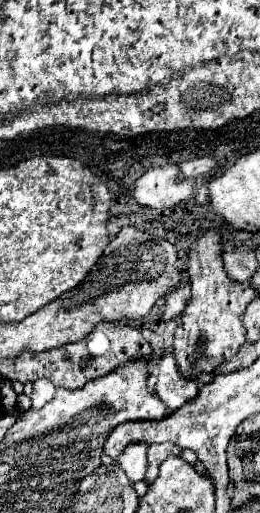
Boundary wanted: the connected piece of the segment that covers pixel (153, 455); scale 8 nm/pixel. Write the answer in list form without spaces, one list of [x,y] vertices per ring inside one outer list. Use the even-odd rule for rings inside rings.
[[[167,442],[167,444],[151,444],[151,446],[149,446],[149,454],[147,454],[147,460],[149,460],[147,482],[155,480],[155,476],[157,476],[157,472],[159,472],[161,462],[163,462],[169,454],[177,454],[177,448],[175,448],[175,446],[171,446],[169,442]]]

